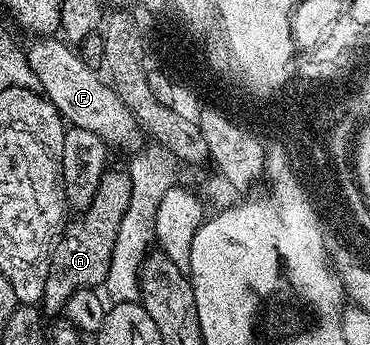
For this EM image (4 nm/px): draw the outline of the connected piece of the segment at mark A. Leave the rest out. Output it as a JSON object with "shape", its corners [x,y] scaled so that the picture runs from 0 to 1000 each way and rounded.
{"shape":[[[295,487],[281,504],[276,530],[265,536],[265,565],[254,565],[243,600],[208,626],[216,632],[197,652],[192,643],[176,661],[173,684],[146,716],[114,875],[122,910],[170,910],[173,884],[189,867],[189,855],[200,855],[200,843],[278,829],[289,786],[297,783],[300,739],[308,730],[322,646],[330,641],[351,571],[354,519],[343,499],[332,487]]]}

